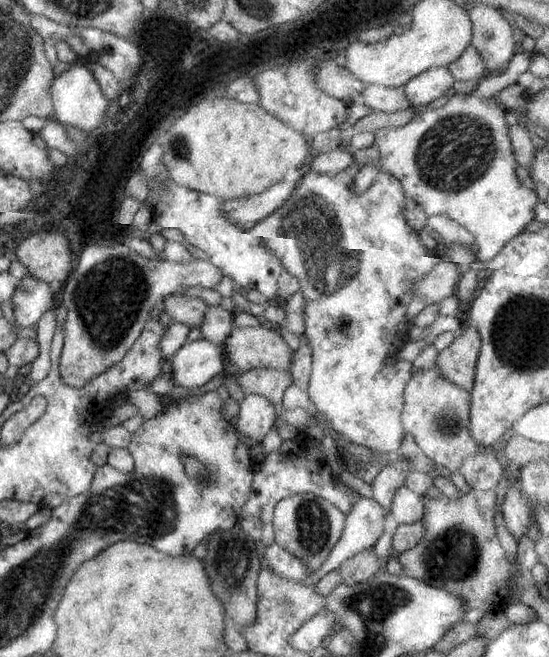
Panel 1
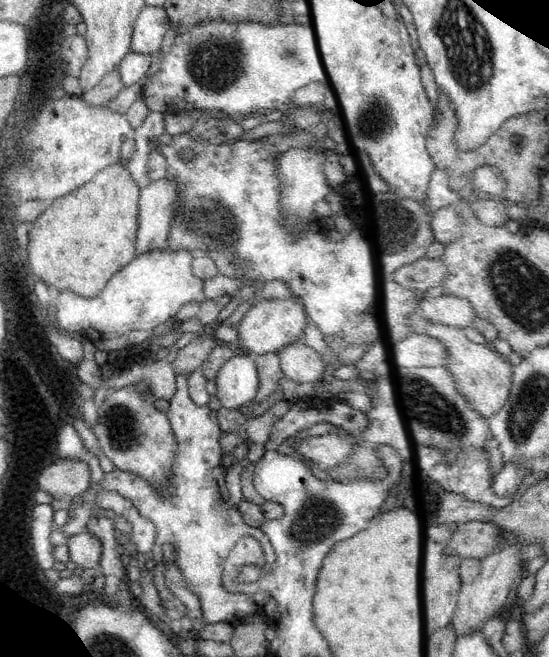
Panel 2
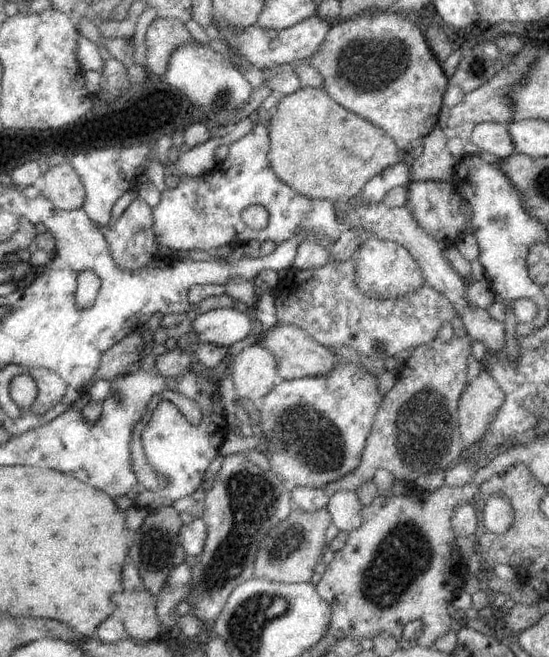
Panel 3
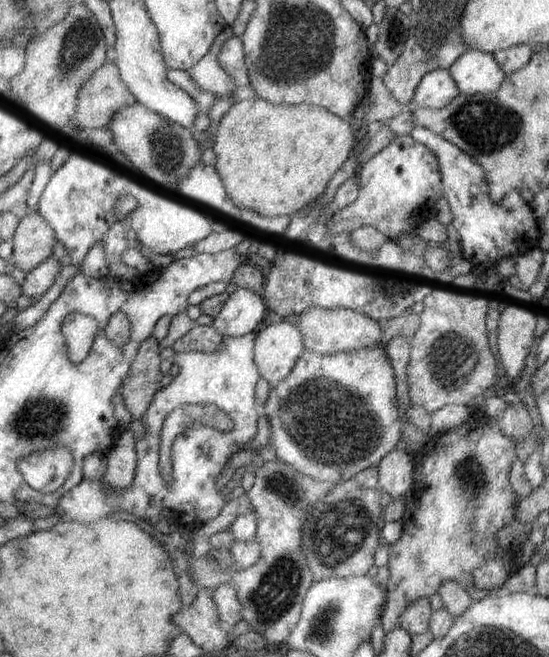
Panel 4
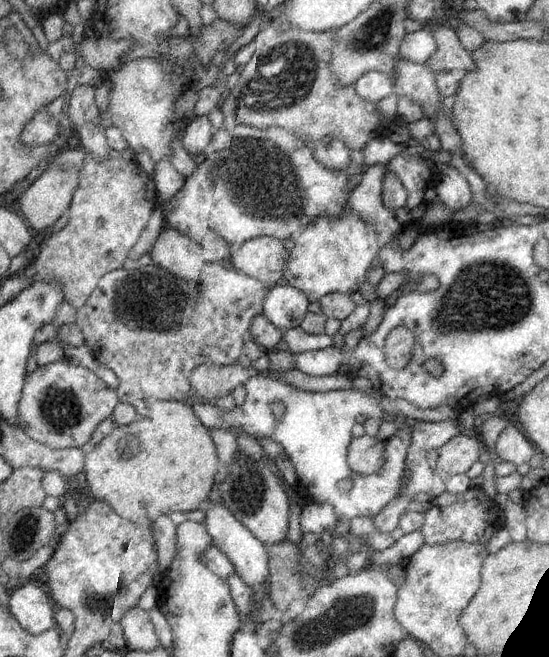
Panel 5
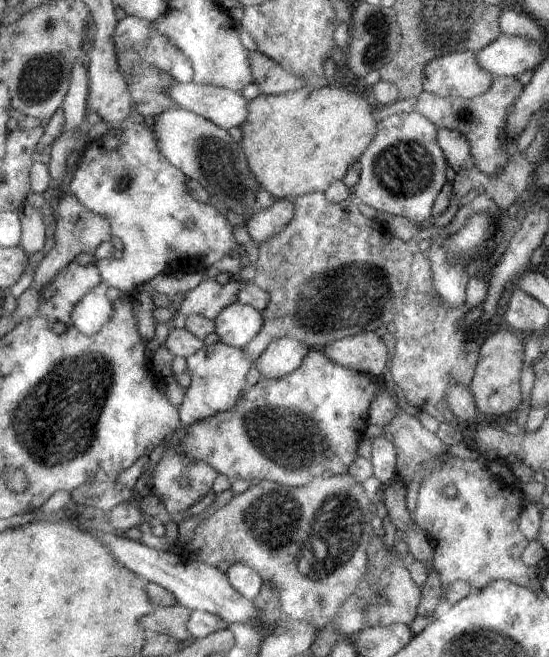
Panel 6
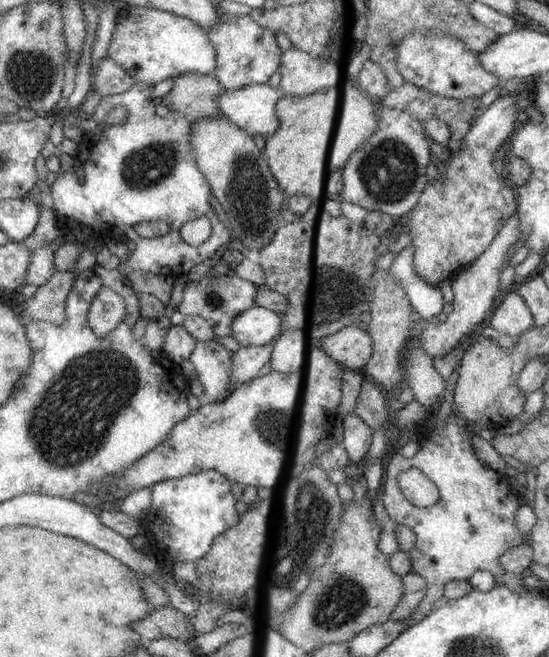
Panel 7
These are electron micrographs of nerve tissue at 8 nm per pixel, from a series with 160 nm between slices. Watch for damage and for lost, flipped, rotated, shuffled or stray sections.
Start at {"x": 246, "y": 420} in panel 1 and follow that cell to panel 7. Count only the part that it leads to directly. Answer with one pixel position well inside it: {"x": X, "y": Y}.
{"x": 295, "y": 349}

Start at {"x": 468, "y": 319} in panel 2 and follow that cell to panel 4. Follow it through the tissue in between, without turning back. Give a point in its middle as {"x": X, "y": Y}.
{"x": 396, "y": 474}

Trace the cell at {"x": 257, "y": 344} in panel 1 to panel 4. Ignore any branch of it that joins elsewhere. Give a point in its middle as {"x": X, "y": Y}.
{"x": 325, "y": 332}

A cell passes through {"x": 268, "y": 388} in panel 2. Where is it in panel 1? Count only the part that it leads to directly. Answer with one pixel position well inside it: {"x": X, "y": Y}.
{"x": 270, "y": 383}

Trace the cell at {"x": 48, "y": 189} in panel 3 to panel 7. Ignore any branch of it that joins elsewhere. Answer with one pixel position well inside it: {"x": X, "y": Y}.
{"x": 9, "y": 264}

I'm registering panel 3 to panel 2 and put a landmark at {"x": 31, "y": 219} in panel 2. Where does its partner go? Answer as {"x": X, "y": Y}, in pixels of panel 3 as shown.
{"x": 318, "y": 84}

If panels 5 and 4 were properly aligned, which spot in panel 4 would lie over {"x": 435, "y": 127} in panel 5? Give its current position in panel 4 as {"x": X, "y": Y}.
{"x": 168, "y": 544}

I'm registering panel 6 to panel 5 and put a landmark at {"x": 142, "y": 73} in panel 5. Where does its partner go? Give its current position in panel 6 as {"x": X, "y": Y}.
{"x": 463, "y": 505}

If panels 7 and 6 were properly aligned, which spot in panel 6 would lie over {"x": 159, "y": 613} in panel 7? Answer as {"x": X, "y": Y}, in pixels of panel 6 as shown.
{"x": 144, "y": 606}

